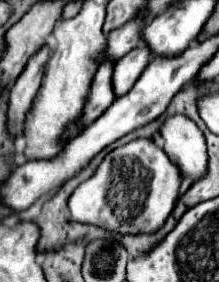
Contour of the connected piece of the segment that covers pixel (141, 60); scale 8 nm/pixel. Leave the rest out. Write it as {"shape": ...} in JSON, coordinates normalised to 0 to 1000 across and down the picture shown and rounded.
{"shape":[[[639,156],[603,184],[584,184],[557,213],[539,213],[539,227],[521,227],[511,312],[530,348],[594,326],[594,312],[621,298],[630,270],[658,255],[676,220],[685,220],[685,184],[667,177],[667,156]]]}

